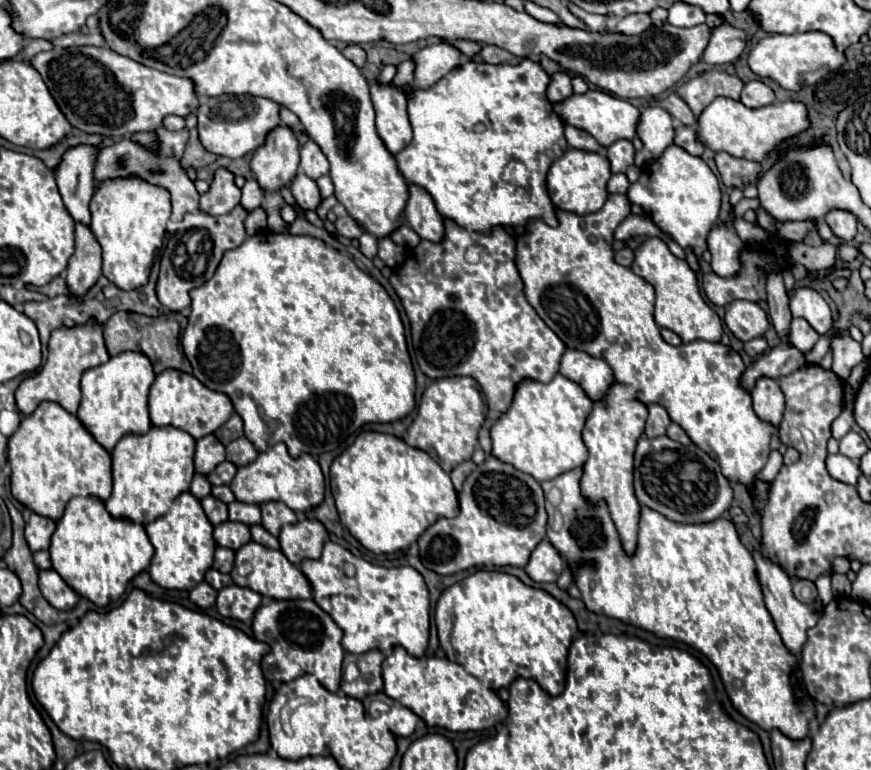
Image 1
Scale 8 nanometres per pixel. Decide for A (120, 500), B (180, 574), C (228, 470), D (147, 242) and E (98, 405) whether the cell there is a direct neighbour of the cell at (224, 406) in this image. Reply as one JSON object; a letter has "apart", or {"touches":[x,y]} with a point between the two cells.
{"A":{"touches":[177,427]},"B":"apart","C":"apart","D":"apart","E":{"touches":[147,400]}}

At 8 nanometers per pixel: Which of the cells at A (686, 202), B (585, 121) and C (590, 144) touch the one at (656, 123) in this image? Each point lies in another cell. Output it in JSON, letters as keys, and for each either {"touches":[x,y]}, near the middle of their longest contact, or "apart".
{"A":{"touches":[659,156]},"B":{"touches":[638,122]},"C":"apart"}

